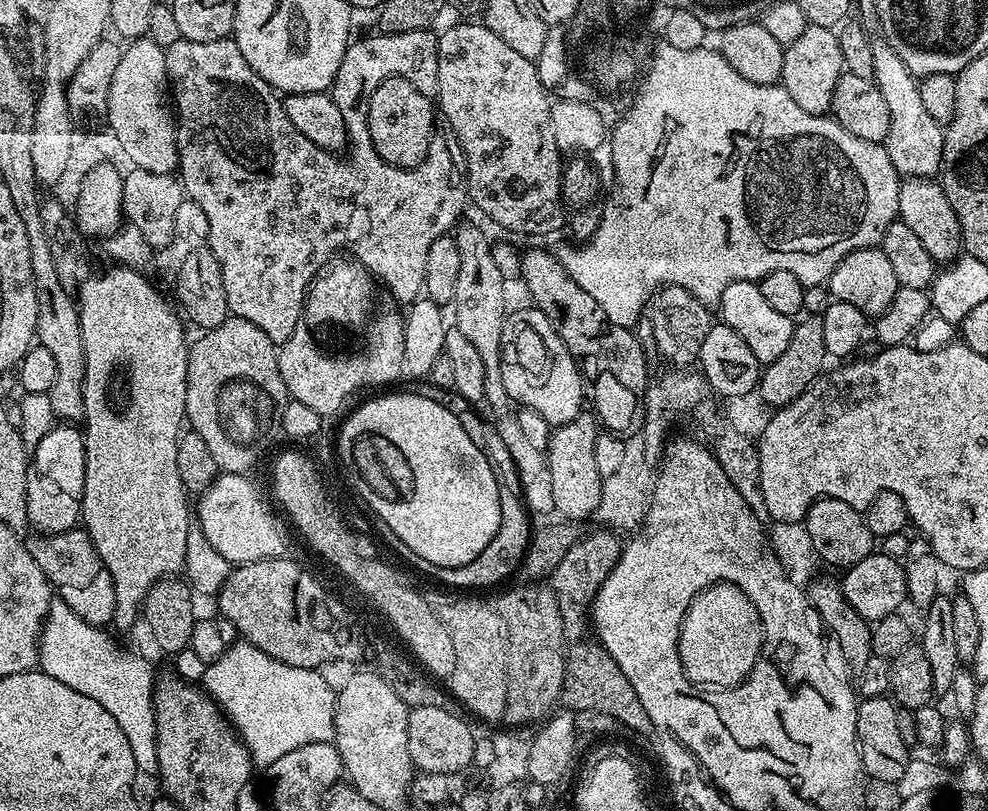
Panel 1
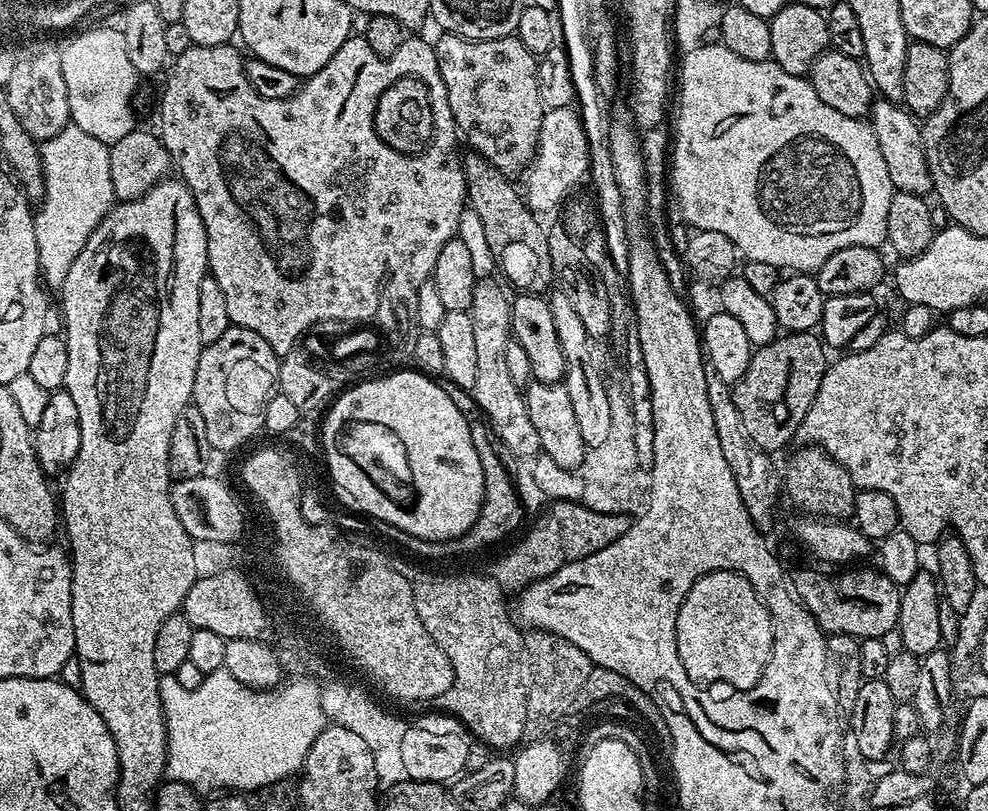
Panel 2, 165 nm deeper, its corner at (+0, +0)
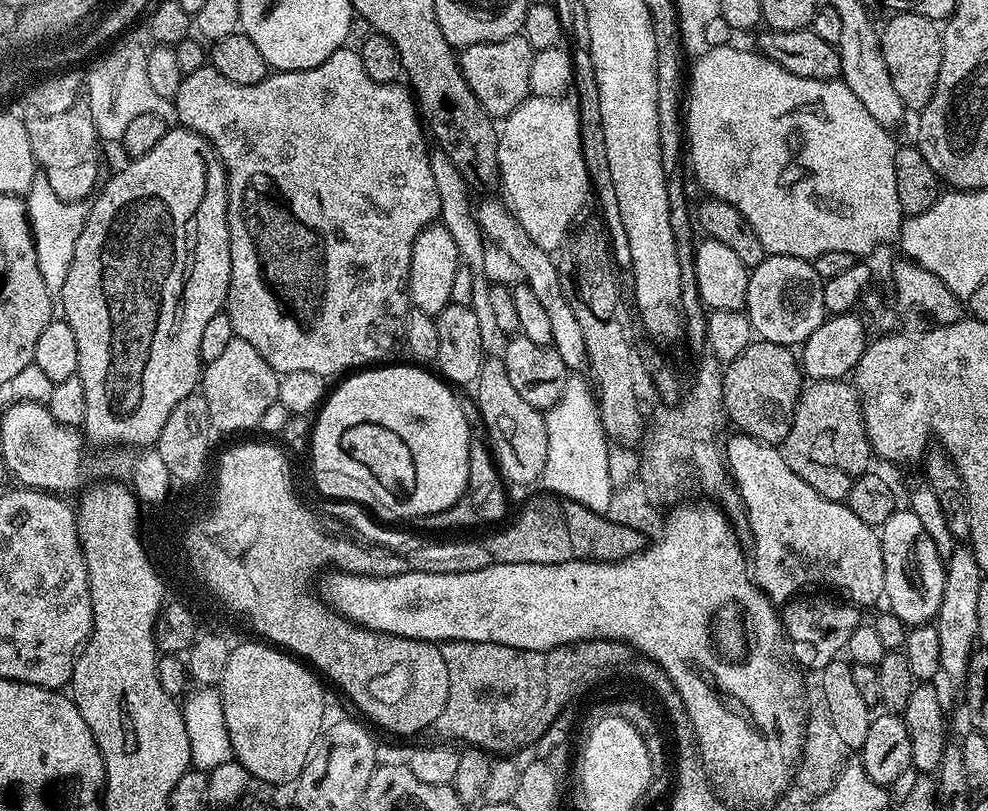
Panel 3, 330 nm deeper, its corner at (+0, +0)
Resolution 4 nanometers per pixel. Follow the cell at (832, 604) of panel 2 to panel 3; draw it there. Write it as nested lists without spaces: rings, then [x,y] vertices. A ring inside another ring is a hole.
[[[805,595],[803,598],[793,598],[783,605],[782,619],[784,632],[788,635],[788,646],[792,650],[792,659],[800,665],[801,669],[819,670],[837,659],[847,649],[850,634],[858,630],[862,622],[862,612],[857,605],[837,600],[815,600]]]

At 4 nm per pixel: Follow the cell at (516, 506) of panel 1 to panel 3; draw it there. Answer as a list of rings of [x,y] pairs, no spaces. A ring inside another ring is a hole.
[[[457,395],[456,401],[462,409],[462,418],[466,418],[469,430],[468,490],[458,503],[450,506],[446,511],[419,517],[415,521],[416,526],[414,528],[420,534],[448,532],[451,528],[472,528],[475,524],[496,524],[508,512],[508,492],[506,490],[508,488],[505,479],[500,475],[499,468],[497,468],[496,459],[486,435],[482,414],[479,412],[479,406],[471,395]]]

